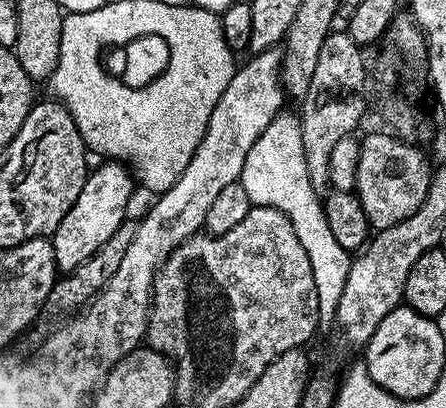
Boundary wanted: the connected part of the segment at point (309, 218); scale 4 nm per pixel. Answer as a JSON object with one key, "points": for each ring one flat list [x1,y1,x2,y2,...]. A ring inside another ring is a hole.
{"points":[[280,112,264,128,264,132,256,144,252,144,252,152,248,160,244,160,242,187,248,192,248,200,255,206,268,206,284,212,296,228,296,236,300,244,304,244,304,252,308,252,308,260,312,260,312,278,316,280,316,296,318,297,318,317,323,323,335,321,337,305,343,295,345,281,352,261,351,251,340,248,336,244,336,236,332,236,332,228,328,228,326,213,322,207,323,199,312,188,312,180,308,176,308,164,304,152,304,140,300,136,301,117,297,113]]}

